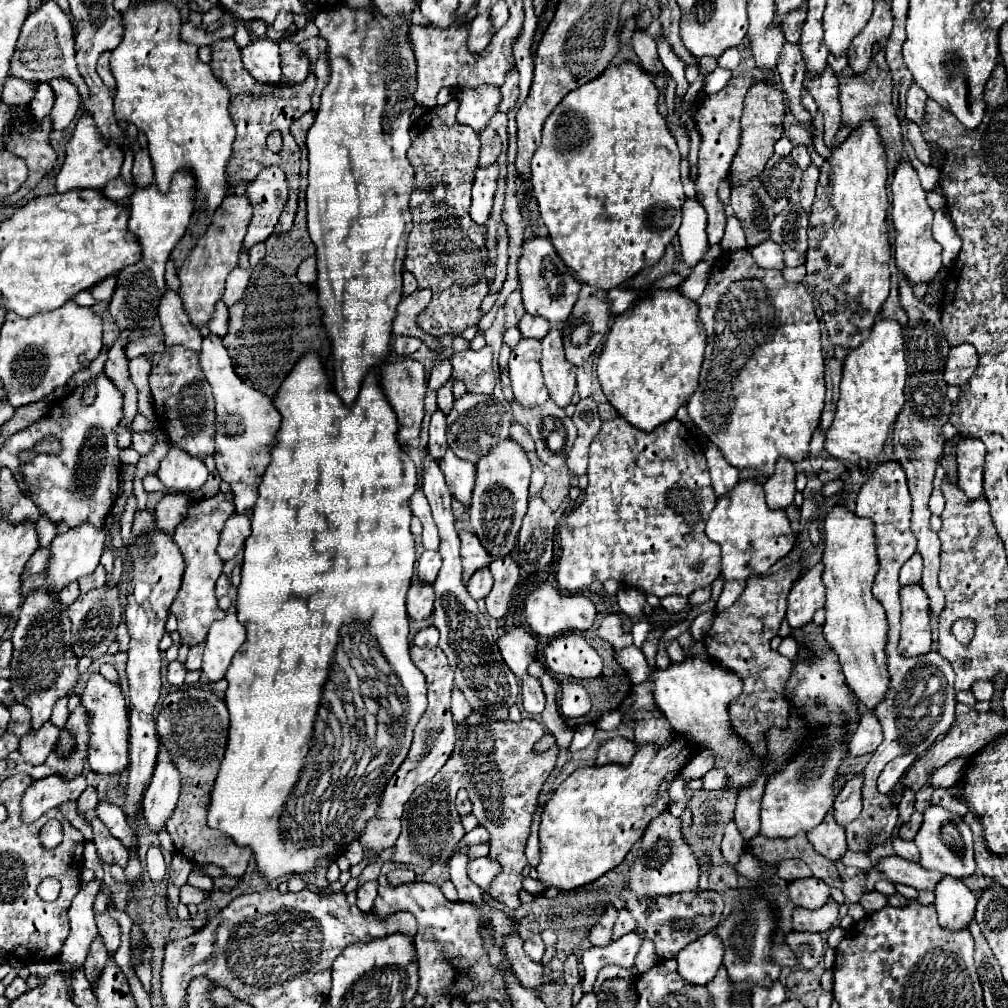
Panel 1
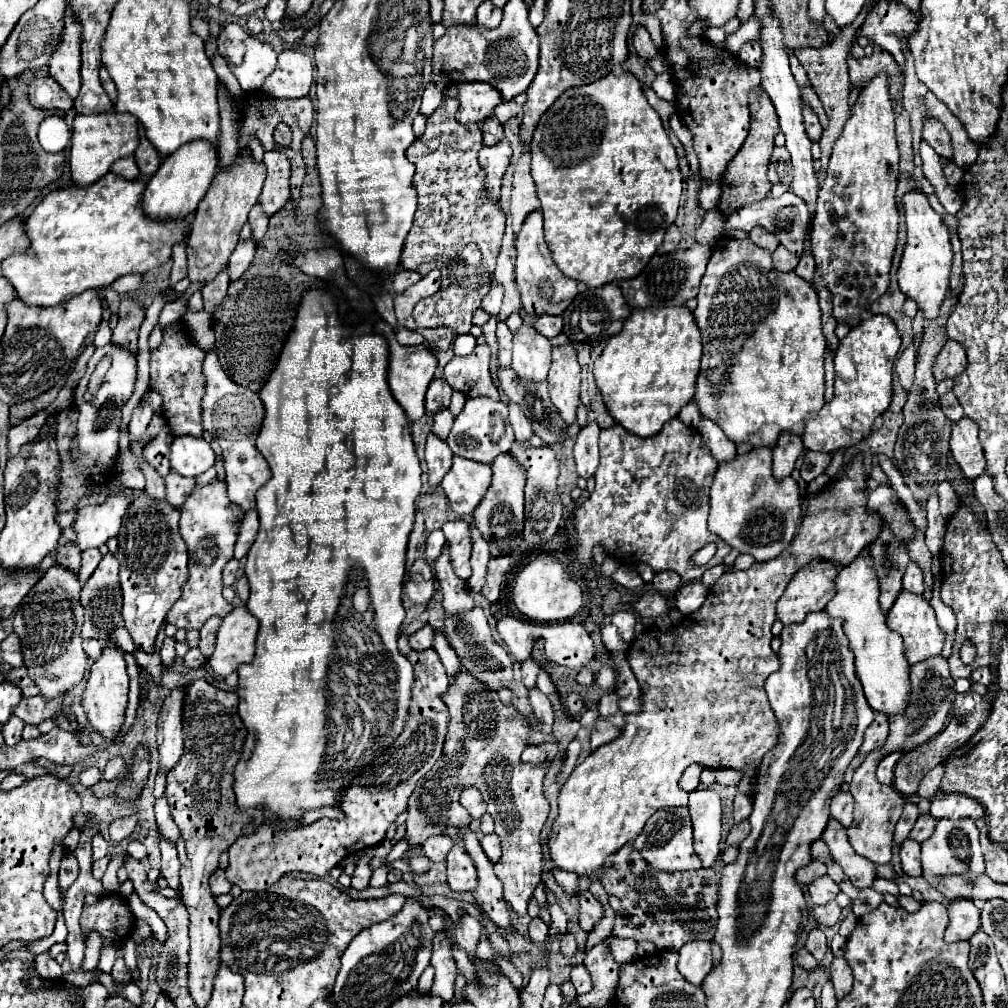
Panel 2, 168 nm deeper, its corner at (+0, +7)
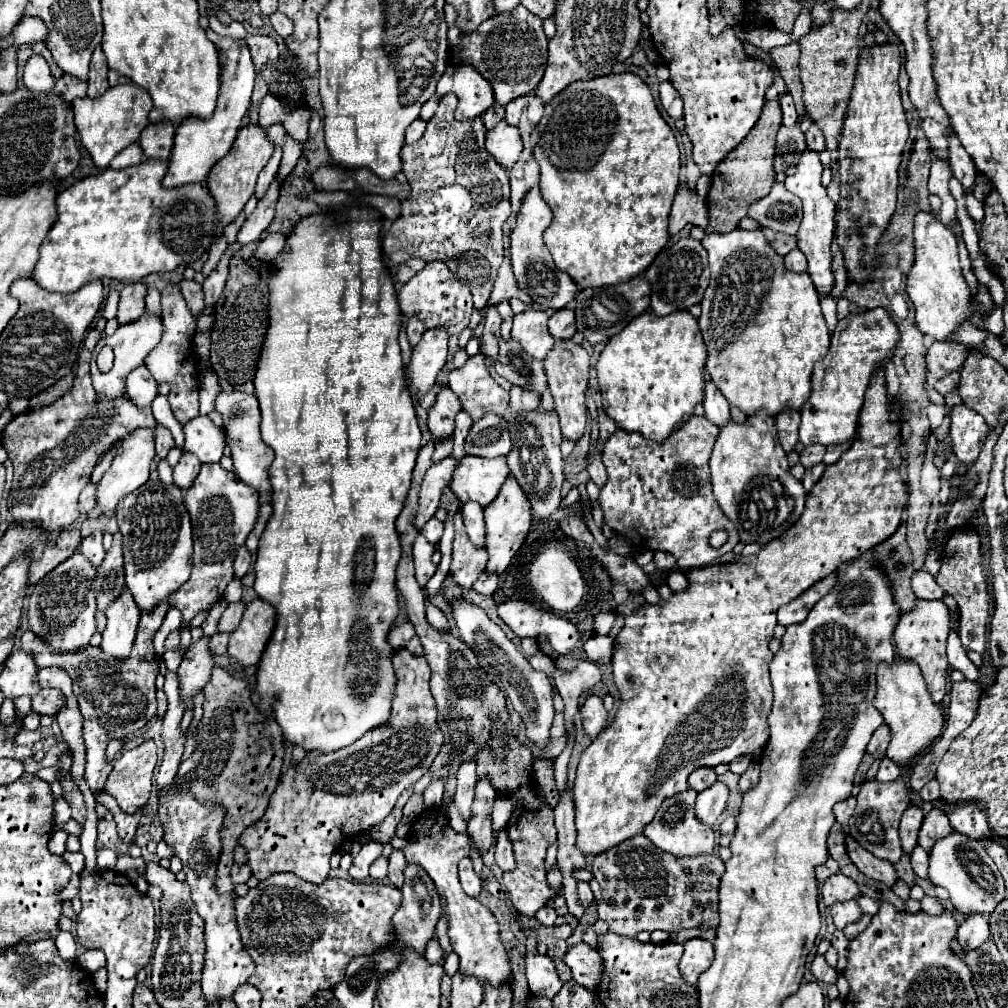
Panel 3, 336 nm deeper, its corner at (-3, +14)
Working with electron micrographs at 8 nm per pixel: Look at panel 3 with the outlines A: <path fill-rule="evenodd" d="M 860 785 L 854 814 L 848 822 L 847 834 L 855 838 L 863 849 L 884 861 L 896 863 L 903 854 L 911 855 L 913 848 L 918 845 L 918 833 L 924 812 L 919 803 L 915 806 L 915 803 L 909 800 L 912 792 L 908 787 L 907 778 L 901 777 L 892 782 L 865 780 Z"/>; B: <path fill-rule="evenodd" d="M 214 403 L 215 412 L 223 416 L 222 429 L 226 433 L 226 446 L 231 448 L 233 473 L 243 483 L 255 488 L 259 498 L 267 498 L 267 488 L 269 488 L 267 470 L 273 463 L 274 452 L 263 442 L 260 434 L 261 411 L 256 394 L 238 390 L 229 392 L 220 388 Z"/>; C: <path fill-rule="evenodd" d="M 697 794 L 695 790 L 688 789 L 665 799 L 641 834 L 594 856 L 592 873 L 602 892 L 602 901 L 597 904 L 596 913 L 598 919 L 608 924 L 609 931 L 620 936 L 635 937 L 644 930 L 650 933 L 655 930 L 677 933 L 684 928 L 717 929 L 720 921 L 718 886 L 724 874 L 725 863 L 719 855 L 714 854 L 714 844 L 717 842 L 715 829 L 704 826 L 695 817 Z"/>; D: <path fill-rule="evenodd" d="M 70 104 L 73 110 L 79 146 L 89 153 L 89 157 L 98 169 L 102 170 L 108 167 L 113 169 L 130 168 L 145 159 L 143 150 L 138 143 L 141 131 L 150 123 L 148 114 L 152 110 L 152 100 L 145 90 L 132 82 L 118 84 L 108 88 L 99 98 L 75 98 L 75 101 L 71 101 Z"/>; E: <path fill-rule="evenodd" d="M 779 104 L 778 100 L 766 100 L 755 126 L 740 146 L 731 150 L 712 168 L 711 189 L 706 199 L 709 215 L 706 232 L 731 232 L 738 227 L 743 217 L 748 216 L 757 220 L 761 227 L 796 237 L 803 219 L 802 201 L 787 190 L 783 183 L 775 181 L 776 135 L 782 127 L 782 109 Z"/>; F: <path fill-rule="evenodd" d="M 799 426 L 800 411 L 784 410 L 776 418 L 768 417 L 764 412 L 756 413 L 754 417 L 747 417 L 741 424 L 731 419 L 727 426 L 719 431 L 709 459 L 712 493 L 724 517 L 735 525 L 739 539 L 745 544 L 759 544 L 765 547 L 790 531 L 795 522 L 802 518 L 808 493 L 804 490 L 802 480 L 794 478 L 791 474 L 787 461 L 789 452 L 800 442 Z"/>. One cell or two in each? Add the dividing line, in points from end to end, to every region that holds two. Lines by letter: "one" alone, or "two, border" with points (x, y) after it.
A: two, border (911, 802), (902, 812), (897, 829), (901, 850), (904, 853)
B: one
C: two, border (641, 833), (656, 847), (678, 857), (692, 857), (703, 853), (713, 853)
D: two, border (137, 143), (127, 145), (109, 163), (110, 166)
E: two, border (775, 182), (762, 197), (754, 200), (747, 207), (746, 215)
F: two, border (775, 418), (777, 439), (787, 454)

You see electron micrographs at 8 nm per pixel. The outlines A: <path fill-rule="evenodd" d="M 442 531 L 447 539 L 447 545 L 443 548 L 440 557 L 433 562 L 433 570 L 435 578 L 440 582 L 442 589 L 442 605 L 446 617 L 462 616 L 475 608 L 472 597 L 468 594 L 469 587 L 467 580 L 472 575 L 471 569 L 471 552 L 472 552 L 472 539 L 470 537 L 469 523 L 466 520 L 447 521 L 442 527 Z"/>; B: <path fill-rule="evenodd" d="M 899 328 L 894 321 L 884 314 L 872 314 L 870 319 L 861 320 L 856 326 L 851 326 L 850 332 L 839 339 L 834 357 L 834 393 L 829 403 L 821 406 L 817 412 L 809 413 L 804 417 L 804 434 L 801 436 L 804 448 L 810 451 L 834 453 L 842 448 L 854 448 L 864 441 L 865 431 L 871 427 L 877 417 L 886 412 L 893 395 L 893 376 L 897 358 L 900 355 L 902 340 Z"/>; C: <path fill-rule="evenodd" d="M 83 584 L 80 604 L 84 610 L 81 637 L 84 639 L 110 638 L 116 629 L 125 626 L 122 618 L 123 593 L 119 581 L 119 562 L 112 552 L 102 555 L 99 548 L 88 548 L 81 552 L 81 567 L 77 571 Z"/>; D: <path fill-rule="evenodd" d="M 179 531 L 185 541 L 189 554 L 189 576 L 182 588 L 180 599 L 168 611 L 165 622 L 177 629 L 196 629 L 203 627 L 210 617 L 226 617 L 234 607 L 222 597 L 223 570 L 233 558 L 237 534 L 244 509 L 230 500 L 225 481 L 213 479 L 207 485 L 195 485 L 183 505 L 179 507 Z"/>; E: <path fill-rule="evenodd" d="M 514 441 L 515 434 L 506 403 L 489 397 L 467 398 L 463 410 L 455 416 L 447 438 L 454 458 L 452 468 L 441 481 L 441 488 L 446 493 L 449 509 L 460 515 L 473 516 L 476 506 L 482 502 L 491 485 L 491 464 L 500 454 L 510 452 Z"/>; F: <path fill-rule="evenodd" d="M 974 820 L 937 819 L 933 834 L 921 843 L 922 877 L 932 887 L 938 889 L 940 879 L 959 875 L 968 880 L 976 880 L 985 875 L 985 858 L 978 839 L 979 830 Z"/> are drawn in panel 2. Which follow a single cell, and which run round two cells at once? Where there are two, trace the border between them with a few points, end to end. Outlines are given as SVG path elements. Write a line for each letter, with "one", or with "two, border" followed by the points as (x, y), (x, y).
A: two, border (447, 544), (450, 550), (449, 557), (452, 569), (466, 582)
B: one
C: two, border (103, 555), (93, 570), (83, 584)
D: one
E: two, border (454, 456), (463, 456), (469, 460), (477, 460), (480, 463), (490, 465)
F: one

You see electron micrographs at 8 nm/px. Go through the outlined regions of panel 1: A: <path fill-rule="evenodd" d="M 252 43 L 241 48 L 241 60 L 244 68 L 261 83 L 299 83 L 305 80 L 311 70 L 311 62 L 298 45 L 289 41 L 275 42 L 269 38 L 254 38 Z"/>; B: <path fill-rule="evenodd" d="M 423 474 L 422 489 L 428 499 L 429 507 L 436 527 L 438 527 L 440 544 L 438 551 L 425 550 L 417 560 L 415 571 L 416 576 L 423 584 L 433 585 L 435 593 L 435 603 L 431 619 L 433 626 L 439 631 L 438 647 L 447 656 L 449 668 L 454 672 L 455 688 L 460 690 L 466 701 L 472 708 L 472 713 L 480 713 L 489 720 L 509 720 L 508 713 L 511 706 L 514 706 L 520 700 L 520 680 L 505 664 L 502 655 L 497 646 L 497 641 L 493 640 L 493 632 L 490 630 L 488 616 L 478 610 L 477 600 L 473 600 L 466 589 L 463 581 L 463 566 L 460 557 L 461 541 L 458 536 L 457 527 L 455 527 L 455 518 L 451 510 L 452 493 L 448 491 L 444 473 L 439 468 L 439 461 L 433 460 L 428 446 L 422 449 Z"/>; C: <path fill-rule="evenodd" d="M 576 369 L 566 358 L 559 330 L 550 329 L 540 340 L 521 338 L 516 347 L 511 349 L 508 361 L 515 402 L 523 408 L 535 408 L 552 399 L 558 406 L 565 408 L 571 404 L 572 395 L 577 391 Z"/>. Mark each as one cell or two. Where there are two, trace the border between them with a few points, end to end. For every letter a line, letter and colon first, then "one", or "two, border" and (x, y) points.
A: two, border (279, 42), (279, 50), (282, 57), (281, 82)
B: two, border (437, 551), (440, 556), (440, 567), (433, 584)
C: two, border (540, 340), (539, 365), (544, 386), (550, 399)

